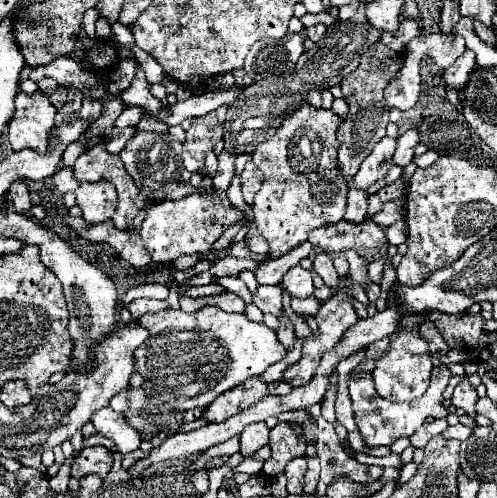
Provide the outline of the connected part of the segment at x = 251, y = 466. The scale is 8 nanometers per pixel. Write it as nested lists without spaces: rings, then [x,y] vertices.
[[[249,457],[249,458],[244,459],[239,465],[234,467],[233,471],[235,473],[239,473],[239,472],[247,473],[250,476],[256,475],[260,473],[264,462],[265,461],[262,459]]]

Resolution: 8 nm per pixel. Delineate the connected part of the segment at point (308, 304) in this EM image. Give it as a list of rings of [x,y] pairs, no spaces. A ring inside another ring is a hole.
[[[292,297],[292,309],[300,315],[314,315],[318,311],[320,303],[316,297],[308,297],[308,299],[298,299],[298,297]]]

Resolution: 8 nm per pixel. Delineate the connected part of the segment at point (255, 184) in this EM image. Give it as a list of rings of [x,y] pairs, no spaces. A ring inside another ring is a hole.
[[[248,161],[246,167],[244,167],[244,171],[242,171],[242,193],[244,193],[244,199],[246,199],[248,205],[254,203],[254,197],[260,191],[262,181],[264,179],[260,175],[260,169],[252,161]]]

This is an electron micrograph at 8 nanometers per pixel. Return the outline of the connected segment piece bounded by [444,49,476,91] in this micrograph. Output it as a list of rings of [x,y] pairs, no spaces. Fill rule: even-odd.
[[[464,51],[464,55],[460,59],[456,59],[446,71],[444,71],[444,81],[446,85],[454,87],[456,91],[460,91],[464,87],[464,83],[468,81],[468,75],[472,73],[472,69],[476,67],[476,53],[474,51]]]

